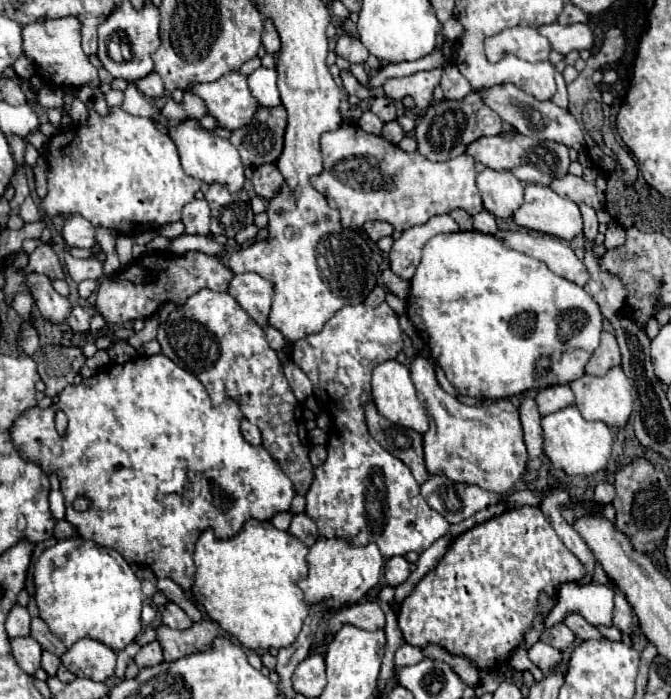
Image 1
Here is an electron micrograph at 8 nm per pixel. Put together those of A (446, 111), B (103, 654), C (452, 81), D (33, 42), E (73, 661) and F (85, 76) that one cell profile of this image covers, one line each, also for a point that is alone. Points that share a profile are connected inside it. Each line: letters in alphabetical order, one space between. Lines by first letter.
A
B E
C
D F

